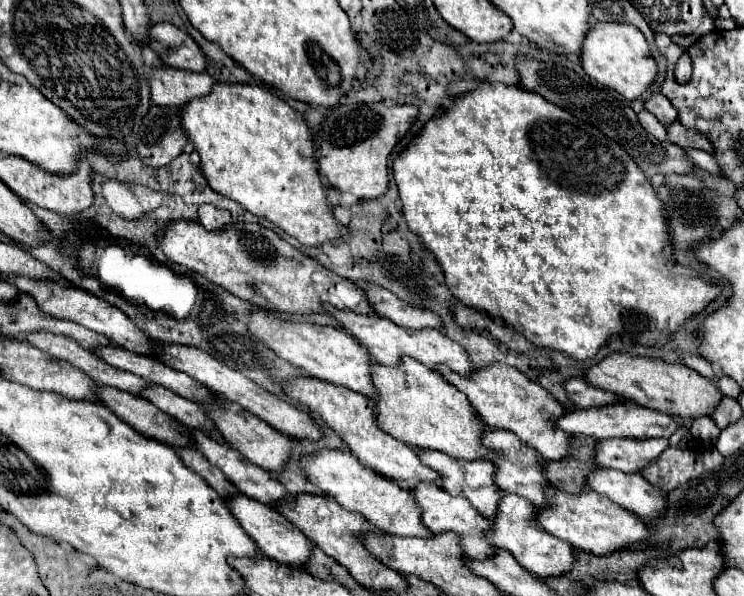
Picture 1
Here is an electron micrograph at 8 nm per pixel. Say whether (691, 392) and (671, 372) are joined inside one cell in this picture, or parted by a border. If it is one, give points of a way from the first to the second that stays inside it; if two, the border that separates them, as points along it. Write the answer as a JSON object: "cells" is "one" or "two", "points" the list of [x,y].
{"cells":"one","points":[[684,380]]}

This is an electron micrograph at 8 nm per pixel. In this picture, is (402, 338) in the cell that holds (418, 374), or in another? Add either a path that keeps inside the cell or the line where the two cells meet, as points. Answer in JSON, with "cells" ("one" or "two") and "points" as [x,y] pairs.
{"cells":"two","points":[[377,364],[396,366],[401,363],[403,358],[412,358],[423,363],[426,367],[436,369]]}

